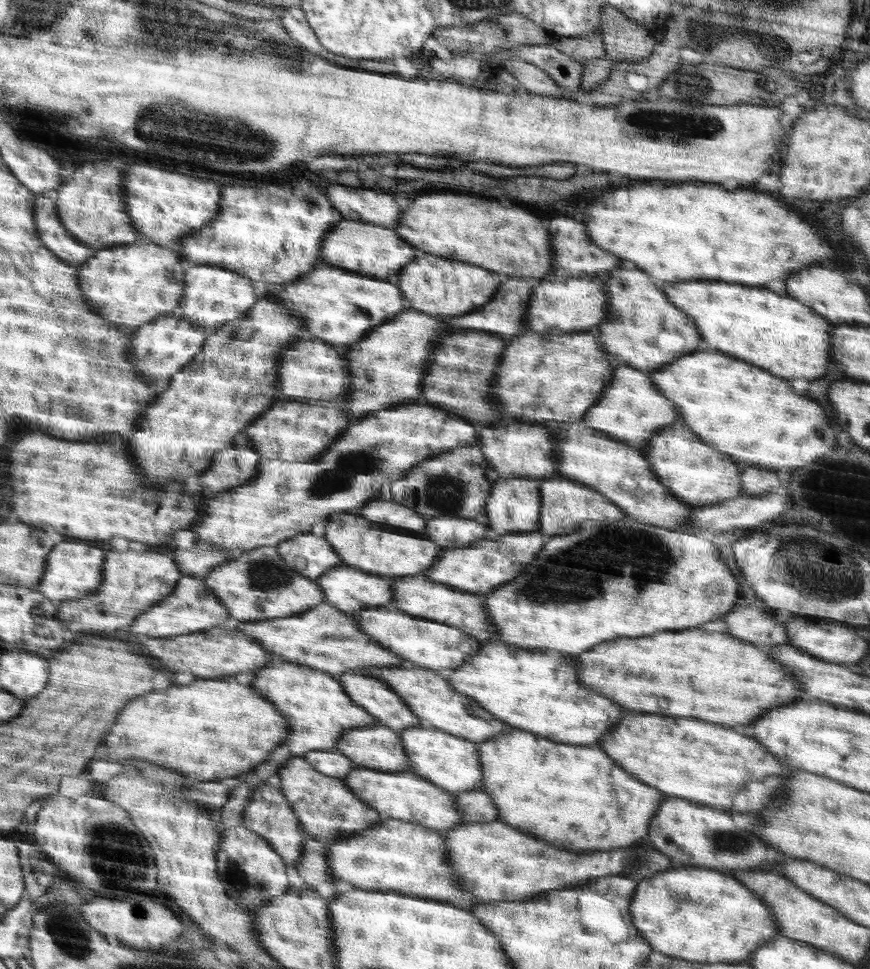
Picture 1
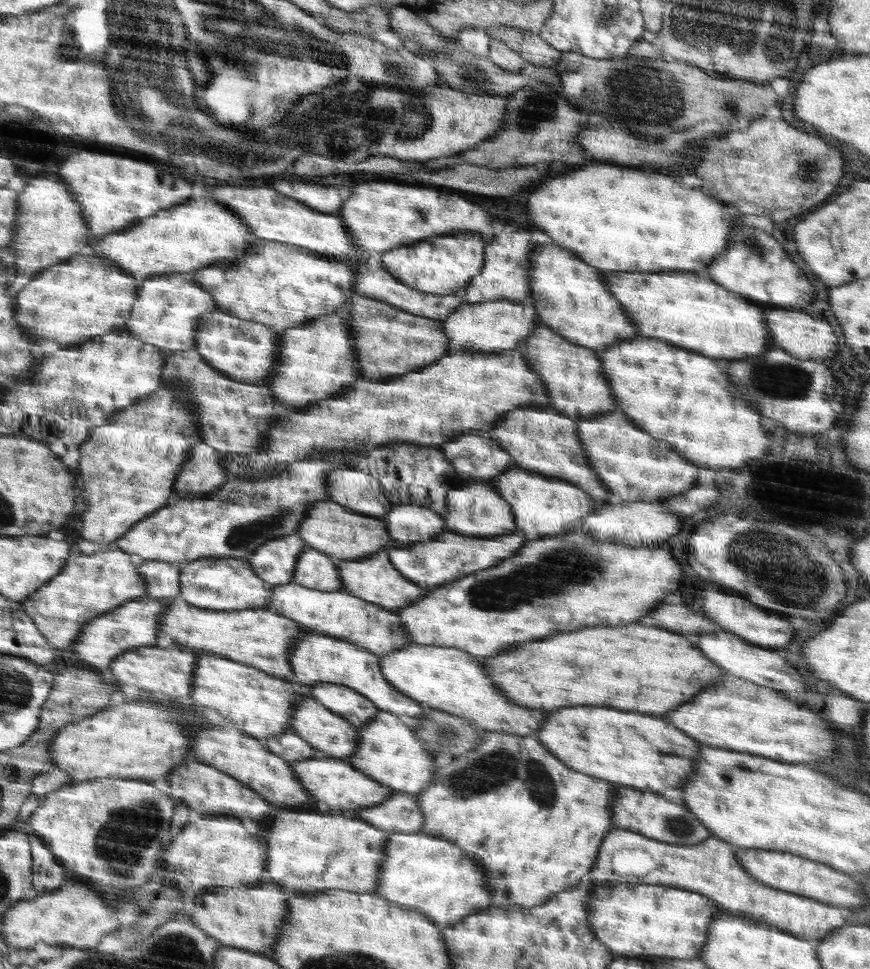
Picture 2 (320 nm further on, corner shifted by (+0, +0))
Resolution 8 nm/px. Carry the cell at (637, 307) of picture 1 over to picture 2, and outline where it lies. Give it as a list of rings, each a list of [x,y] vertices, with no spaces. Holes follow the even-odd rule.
[[[553,244],[536,247],[529,256],[529,302],[540,322],[570,342],[595,351],[640,336],[625,306],[609,293],[600,270],[586,266],[580,258],[570,254]]]

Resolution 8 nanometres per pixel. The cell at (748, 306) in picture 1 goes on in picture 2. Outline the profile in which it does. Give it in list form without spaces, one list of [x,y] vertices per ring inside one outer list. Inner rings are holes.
[[[626,271],[626,272],[608,272],[606,274],[605,280],[606,288],[609,290],[609,293],[617,299],[618,302],[622,303],[622,306],[625,306],[625,311],[629,314],[629,317],[633,319],[633,325],[637,326],[637,333],[642,337],[650,337],[658,340],[666,340],[670,342],[670,345],[682,347],[688,350],[696,350],[698,354],[708,355],[710,358],[744,358],[744,356],[760,356],[765,350],[771,349],[774,347],[774,344],[771,344],[769,340],[769,330],[765,326],[765,316],[762,316],[766,312],[766,308],[760,306],[760,304],[752,303],[748,304],[746,300],[740,298],[740,294],[735,292],[730,292],[726,290],[724,286],[720,286],[717,282],[714,282],[712,278],[703,276],[701,273],[696,273],[694,271],[664,271],[660,273],[647,273],[642,271]]]

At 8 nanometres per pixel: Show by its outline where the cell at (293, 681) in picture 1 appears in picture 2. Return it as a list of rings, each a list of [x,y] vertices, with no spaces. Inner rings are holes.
[[[202,652],[198,654],[189,693],[193,704],[214,708],[244,734],[263,740],[290,730],[291,712],[298,701],[311,698],[311,686],[268,674],[222,655]]]

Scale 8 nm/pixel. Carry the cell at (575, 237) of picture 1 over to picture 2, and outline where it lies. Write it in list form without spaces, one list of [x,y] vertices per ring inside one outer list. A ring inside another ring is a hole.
[[[508,224],[504,230],[497,233],[485,243],[485,264],[481,272],[458,292],[458,296],[470,304],[491,300],[510,300],[524,304],[529,302],[529,256],[536,247],[541,247],[536,241],[530,240],[530,230],[522,224]]]

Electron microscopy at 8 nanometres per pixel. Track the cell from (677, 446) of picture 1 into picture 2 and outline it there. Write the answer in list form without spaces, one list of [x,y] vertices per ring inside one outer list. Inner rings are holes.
[[[620,409],[576,420],[576,425],[578,435],[581,436],[581,447],[585,450],[585,457],[589,459],[589,466],[592,466],[603,486],[611,491],[616,502],[661,501],[688,490],[696,482],[698,466],[676,454],[677,451],[665,440],[658,440],[642,431],[642,428],[636,427]]]

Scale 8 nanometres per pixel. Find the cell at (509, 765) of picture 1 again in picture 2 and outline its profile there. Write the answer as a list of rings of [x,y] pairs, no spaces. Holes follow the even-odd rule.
[[[481,730],[481,744],[477,748],[461,754],[458,758],[454,758],[446,768],[440,768],[436,774],[434,773],[434,782],[431,782],[428,788],[417,794],[419,809],[424,817],[420,831],[445,838],[453,842],[454,846],[462,848],[462,851],[466,852],[466,855],[470,855],[472,859],[478,859],[476,863],[484,869],[484,873],[488,875],[488,881],[490,881],[490,907],[502,906],[502,909],[508,909],[508,906],[518,905],[532,909],[532,906],[545,904],[553,894],[578,887],[581,879],[591,872],[600,853],[602,841],[606,834],[613,830],[613,806],[611,806],[610,800],[615,799],[616,793],[614,784],[604,782],[600,778],[590,778],[586,774],[578,774],[578,772],[570,770],[570,767],[564,766],[560,760],[556,760],[546,750],[544,744],[540,744],[540,738],[536,738],[534,734],[515,735]]]

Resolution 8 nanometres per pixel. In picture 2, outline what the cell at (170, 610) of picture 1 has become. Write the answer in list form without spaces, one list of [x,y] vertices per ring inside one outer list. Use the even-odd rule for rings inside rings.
[[[142,597],[125,602],[124,605],[117,606],[109,613],[93,618],[90,624],[86,624],[77,636],[78,642],[72,646],[72,656],[80,658],[82,662],[86,662],[92,668],[98,668],[98,672],[106,674],[108,682],[114,682],[112,674],[108,676],[108,666],[112,664],[112,660],[130,648],[154,644],[156,637],[159,636],[161,616],[165,613],[169,600],[170,598]]]

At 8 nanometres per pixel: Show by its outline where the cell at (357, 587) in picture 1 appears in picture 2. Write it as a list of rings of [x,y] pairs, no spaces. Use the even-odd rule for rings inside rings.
[[[306,546],[298,556],[293,581],[312,590],[340,591],[340,565],[334,557]]]

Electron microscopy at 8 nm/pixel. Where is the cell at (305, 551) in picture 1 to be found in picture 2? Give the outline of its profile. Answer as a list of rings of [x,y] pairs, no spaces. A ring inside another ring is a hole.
[[[292,533],[285,537],[270,539],[260,545],[249,558],[254,574],[270,585],[285,585],[293,581],[298,556],[306,548],[304,541]]]

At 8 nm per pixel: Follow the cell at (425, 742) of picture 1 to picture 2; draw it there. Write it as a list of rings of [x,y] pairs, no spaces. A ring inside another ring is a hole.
[[[381,711],[373,721],[362,725],[359,730],[361,741],[357,752],[348,758],[354,767],[398,793],[418,794],[431,785],[433,755],[431,757],[423,742],[417,739],[416,730],[404,725],[398,716]]]

